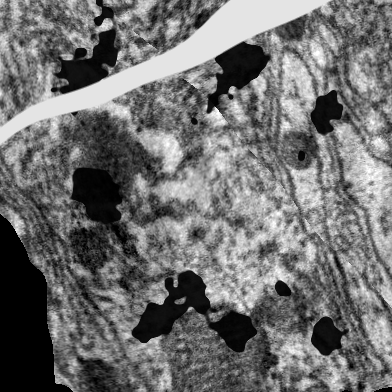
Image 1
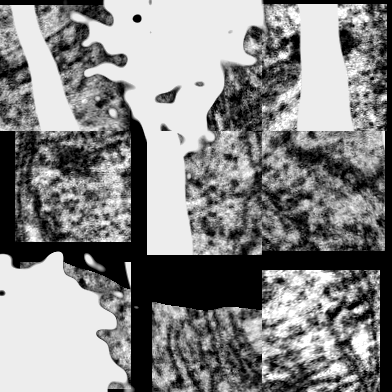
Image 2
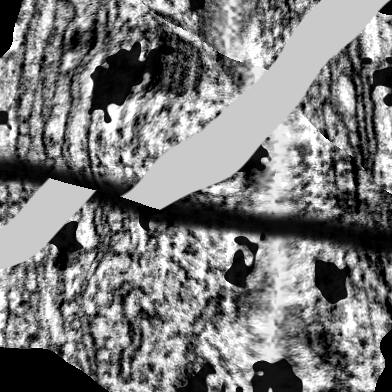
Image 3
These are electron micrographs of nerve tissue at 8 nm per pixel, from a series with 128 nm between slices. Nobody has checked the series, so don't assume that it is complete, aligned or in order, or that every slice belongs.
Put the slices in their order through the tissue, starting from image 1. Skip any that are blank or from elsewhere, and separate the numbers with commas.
1, 3, 2

